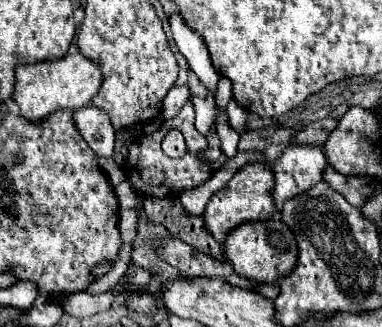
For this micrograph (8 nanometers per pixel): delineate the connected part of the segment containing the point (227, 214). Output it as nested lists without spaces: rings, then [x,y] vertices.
[[[249,162],[243,168],[235,172],[235,176],[227,182],[225,188],[215,192],[205,206],[203,220],[205,220],[205,230],[213,234],[213,238],[223,244],[227,234],[245,224],[245,222],[257,222],[257,220],[269,220],[273,214],[273,198],[271,198],[271,186],[273,186],[273,172],[269,166],[261,162]]]

